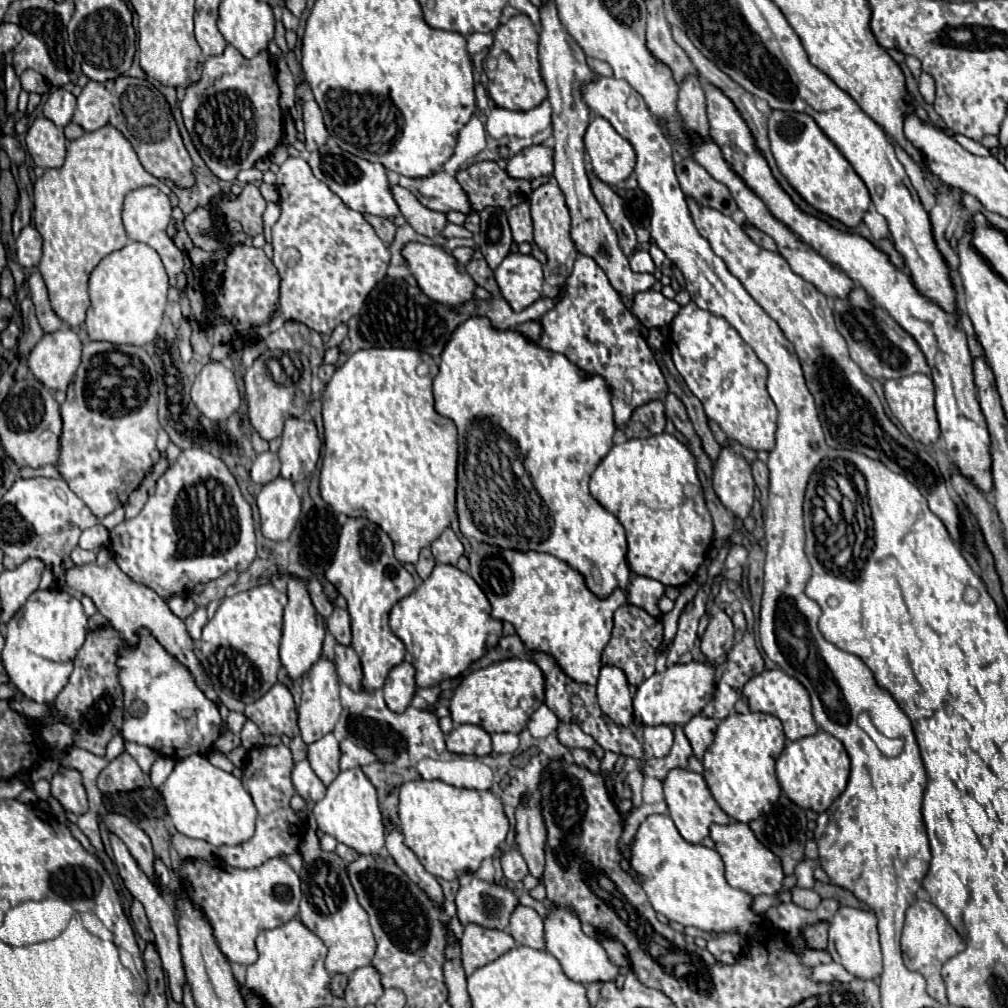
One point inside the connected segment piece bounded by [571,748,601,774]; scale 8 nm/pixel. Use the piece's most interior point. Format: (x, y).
(584, 758)

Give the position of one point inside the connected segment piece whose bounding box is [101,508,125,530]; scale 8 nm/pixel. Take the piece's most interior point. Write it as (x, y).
(118, 516)

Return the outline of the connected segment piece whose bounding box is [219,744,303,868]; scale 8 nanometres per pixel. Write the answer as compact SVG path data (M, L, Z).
M285 744L279 746L259 746L251 748L247 754L247 760L243 764L243 784L247 792L251 794L259 820L257 830L251 840L237 846L221 846L219 856L235 868L257 868L269 858L287 858L289 854L297 852L299 848L299 834L293 830L293 822L303 820L297 816L297 812L291 808L291 796L295 794L295 788L291 784L291 770L293 770L293 756L291 750Z

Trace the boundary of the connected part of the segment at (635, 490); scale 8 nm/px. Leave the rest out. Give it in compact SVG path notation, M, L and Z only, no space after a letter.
M661 432L649 438L633 438L621 446L613 446L601 460L589 482L591 496L607 508L627 532L627 564L635 576L645 576L661 582L663 586L683 586L703 564L705 552L713 538L711 514L705 506L701 482L697 478L695 458L685 444L675 436Z

